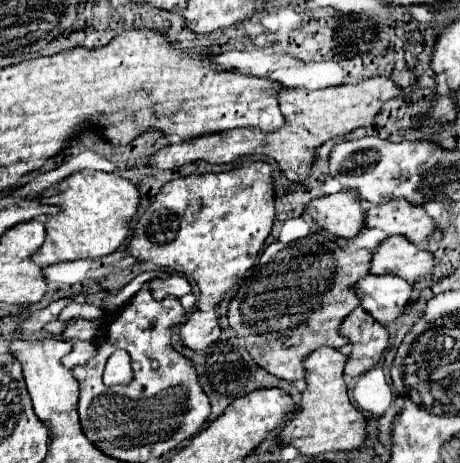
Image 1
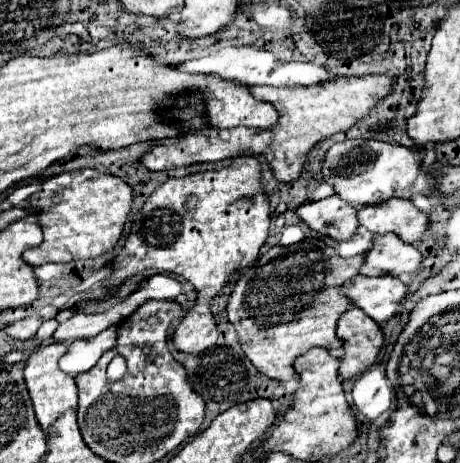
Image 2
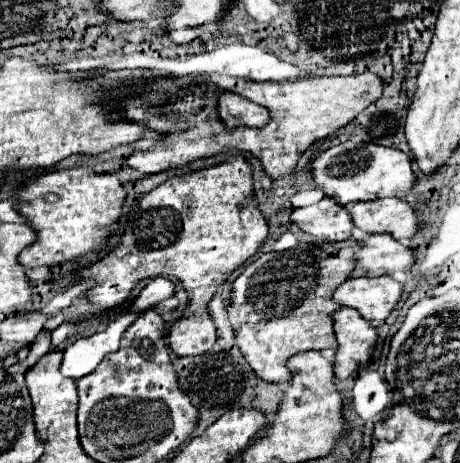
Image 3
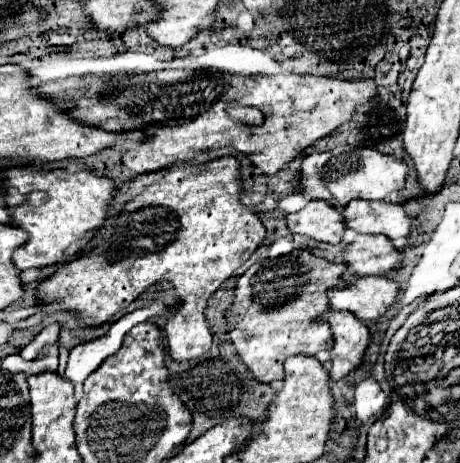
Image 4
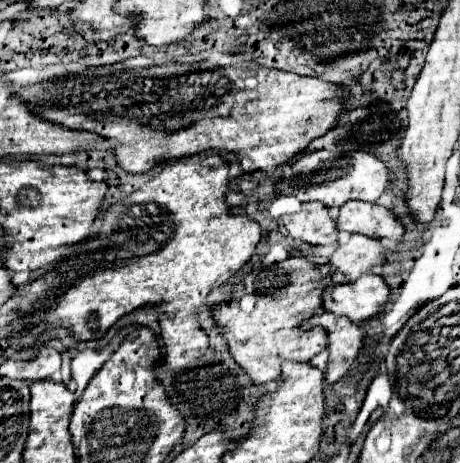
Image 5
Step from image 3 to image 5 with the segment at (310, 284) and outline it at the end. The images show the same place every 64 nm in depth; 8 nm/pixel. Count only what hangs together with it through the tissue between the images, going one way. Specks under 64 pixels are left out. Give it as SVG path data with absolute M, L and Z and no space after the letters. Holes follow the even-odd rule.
M330 268L324 270L324 274L320 278L310 278L306 284L292 284L292 286L284 284L284 288L280 288L280 292L260 292L260 288L252 288L252 284L244 284L243 279L233 287L229 297L212 308L216 324L222 326L222 334L230 348L230 354L248 372L248 376L252 378L254 384L266 384L266 382L278 380L280 366L284 360L312 360L318 352L322 352L328 346L328 342L326 342L328 334L324 332L324 328L306 328L304 330L304 322L310 320L314 316L314 312L322 312L320 296L322 296L324 288L328 288L330 284L332 284Z

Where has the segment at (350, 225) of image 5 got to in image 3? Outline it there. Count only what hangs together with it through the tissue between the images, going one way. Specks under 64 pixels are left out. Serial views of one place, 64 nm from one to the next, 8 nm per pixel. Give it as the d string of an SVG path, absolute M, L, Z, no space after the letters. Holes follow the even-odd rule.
M400 198L358 202L350 212L354 226L366 230L368 234L388 232L396 240L410 240L420 230L416 210Z

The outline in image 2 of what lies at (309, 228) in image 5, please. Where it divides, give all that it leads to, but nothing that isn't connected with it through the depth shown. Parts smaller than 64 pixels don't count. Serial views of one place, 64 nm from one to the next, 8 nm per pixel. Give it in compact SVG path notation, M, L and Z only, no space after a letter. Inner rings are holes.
M336 194L302 204L298 216L320 236L332 236L334 240L350 240L358 228L356 208Z

